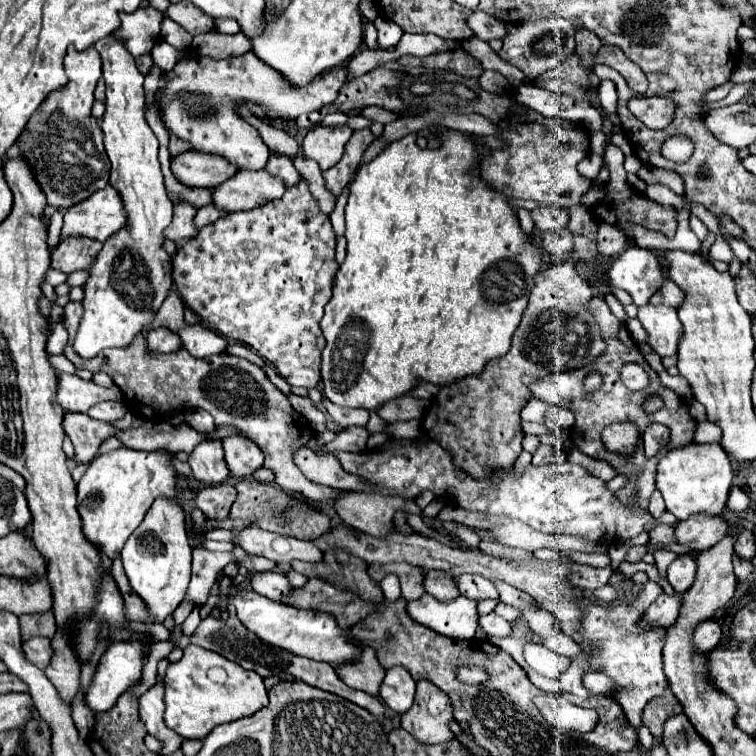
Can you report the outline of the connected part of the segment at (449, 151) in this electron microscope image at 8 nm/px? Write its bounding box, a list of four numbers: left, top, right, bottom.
[320,127,544,411]

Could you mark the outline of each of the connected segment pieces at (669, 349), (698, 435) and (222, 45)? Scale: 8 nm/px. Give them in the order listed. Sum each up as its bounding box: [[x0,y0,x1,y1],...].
[[638,305,684,357],[694,421,720,443],[192,33,252,57]]

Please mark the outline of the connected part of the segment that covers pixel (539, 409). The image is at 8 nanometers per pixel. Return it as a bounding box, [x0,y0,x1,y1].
[520,399,550,423]

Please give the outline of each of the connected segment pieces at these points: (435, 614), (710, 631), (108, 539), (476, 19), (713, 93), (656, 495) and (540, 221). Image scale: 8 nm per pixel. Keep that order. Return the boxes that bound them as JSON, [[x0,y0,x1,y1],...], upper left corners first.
[[408,595,478,641],[692,619,722,653],[78,449,176,559],[466,11,506,41],[703,82,733,103],[648,489,664,519],[532,207,570,231]]

